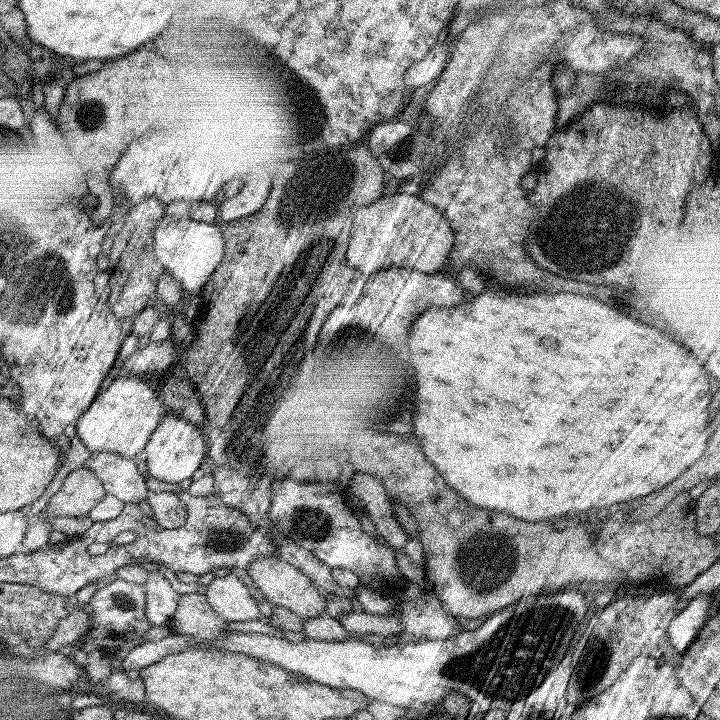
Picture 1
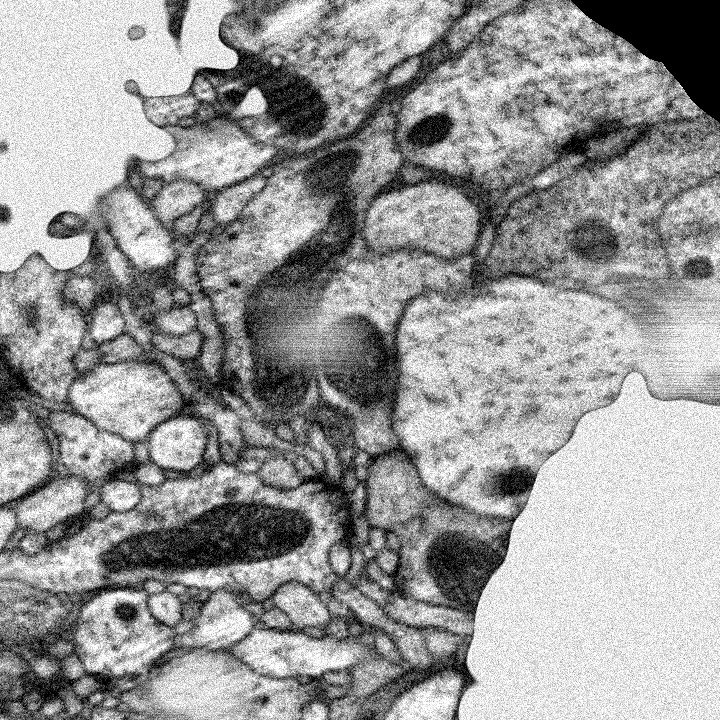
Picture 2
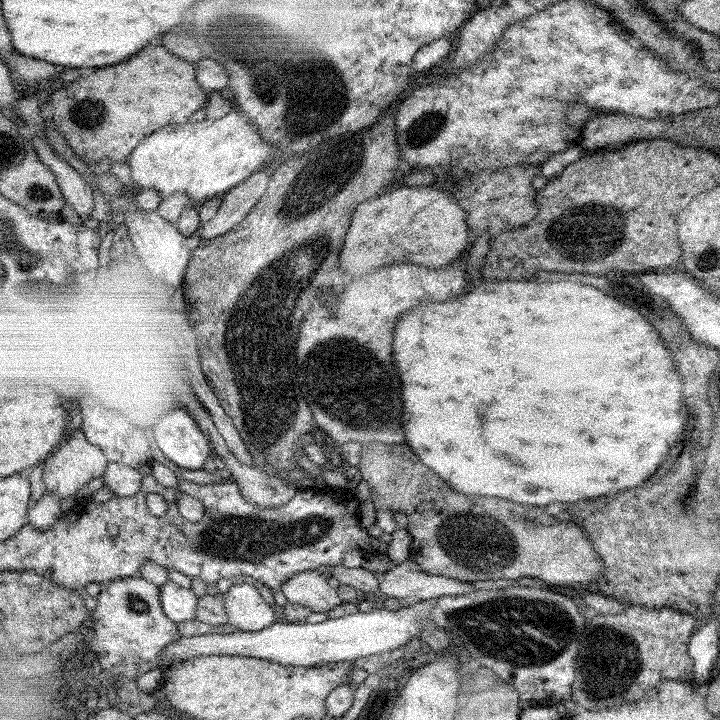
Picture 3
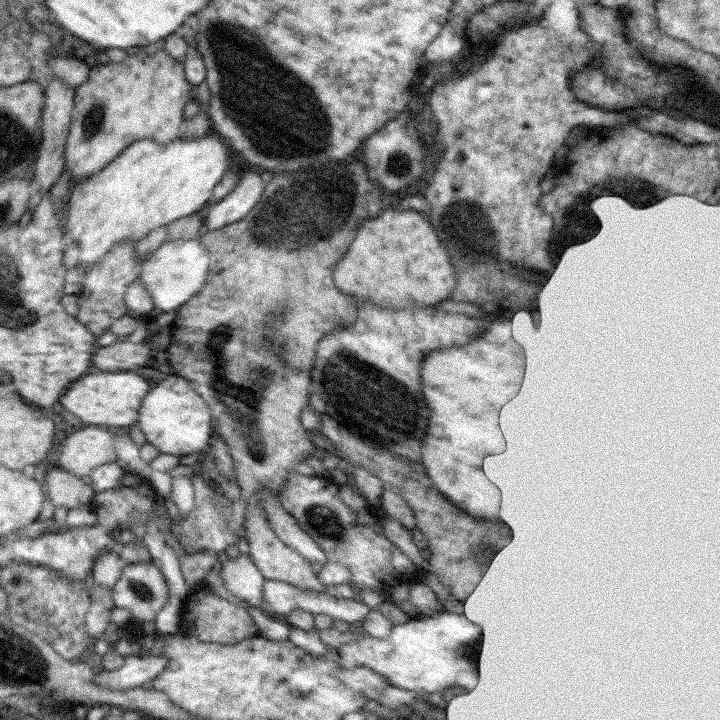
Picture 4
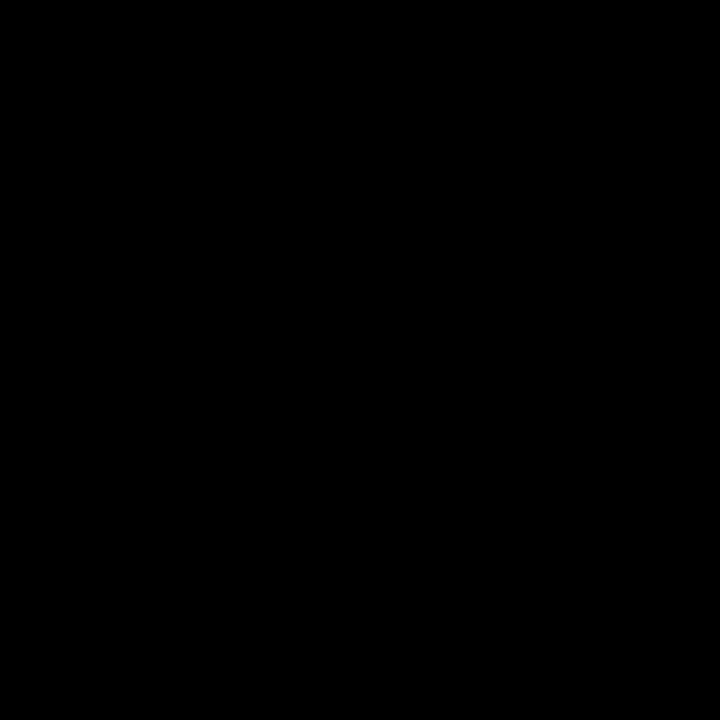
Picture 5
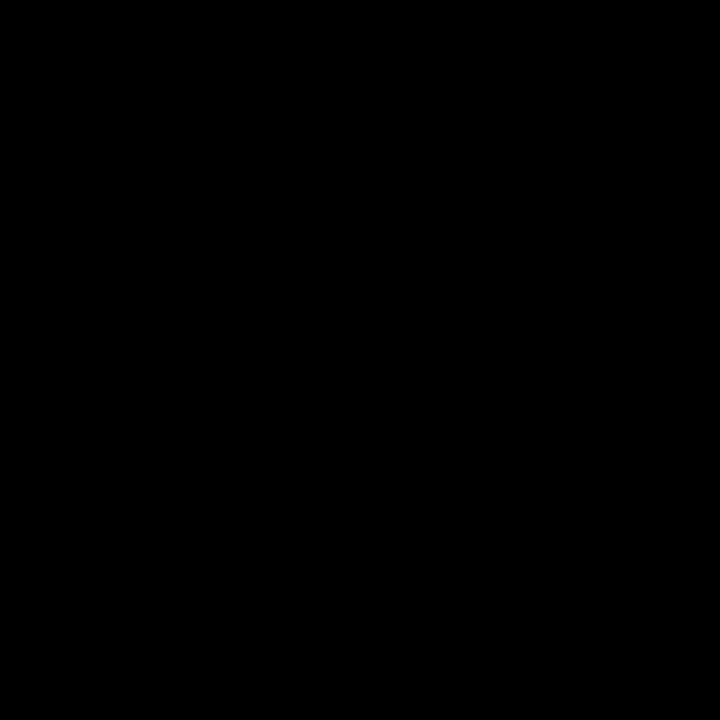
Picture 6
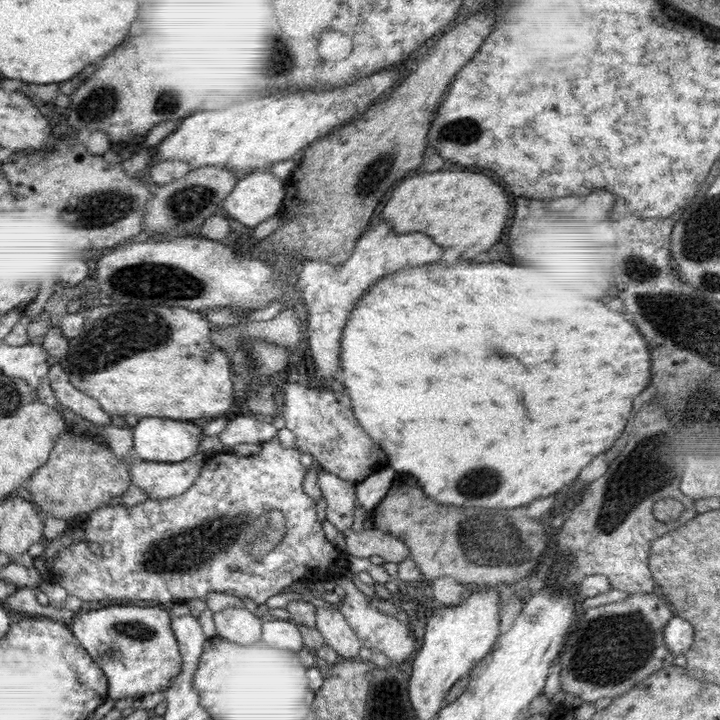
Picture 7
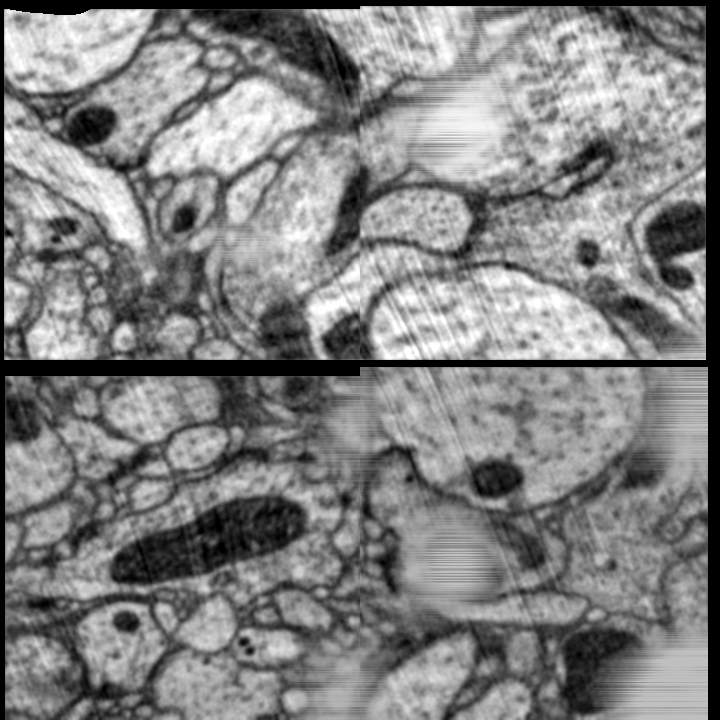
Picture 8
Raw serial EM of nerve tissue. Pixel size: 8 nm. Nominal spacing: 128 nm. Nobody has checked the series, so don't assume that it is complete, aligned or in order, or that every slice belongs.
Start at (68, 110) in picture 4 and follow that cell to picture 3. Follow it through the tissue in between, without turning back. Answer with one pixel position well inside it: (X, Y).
(74, 190)

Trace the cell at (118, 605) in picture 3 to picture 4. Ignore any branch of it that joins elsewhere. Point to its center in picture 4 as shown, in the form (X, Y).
(143, 591)

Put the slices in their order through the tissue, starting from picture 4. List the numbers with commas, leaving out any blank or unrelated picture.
4, 1, 3, 2, 8, 7

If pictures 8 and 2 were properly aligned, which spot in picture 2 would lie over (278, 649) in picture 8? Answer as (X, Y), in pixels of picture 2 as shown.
(290, 656)

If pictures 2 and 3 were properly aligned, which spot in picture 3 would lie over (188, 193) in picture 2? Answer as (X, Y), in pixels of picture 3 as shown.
(189, 193)

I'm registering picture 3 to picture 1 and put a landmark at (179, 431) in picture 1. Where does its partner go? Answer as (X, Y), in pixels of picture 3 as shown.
(187, 420)

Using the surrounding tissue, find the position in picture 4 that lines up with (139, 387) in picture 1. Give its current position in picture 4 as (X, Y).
(122, 373)

